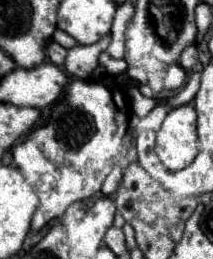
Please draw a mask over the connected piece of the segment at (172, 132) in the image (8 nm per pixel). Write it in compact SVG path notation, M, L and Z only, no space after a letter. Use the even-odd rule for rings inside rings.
M191 104L169 110L157 132L155 152L169 172L183 170L197 156L197 112Z

